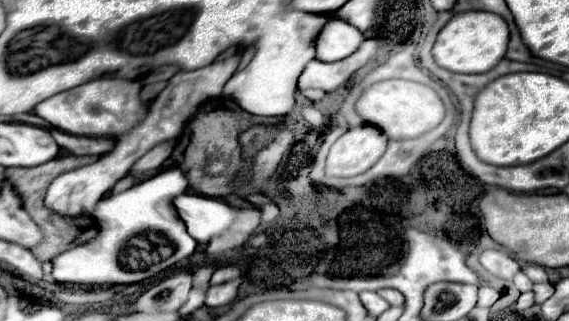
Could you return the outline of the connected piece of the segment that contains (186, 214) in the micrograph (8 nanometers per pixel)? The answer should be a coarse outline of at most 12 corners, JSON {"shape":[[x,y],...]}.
{"shape":[[181,194],[175,208],[199,244],[233,224],[225,200]]}

